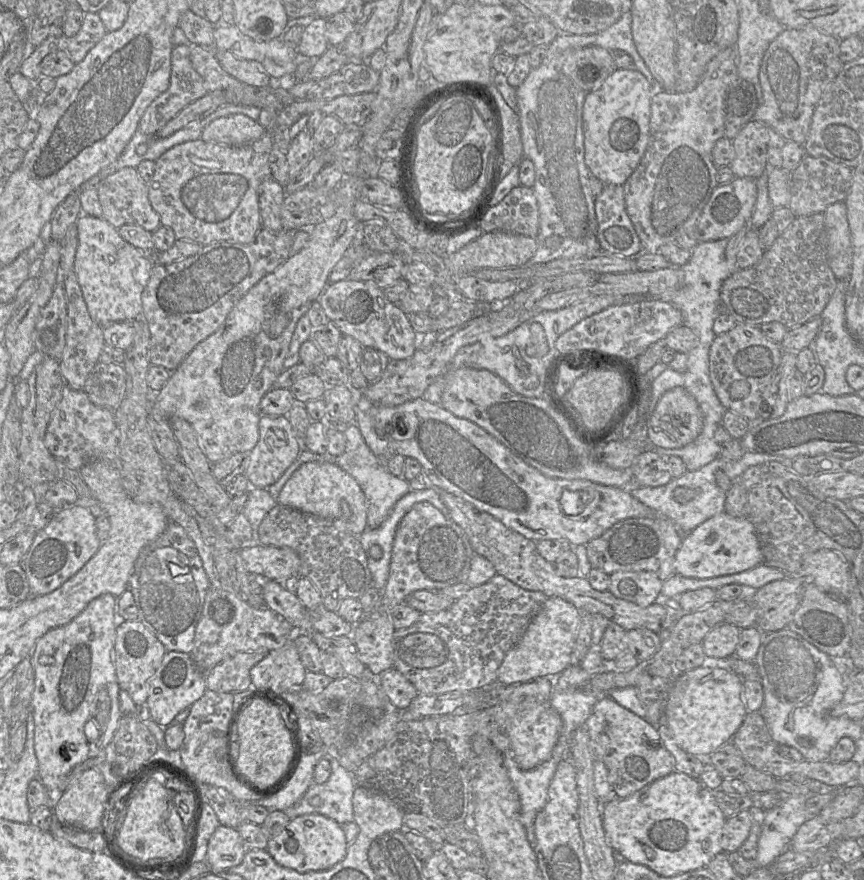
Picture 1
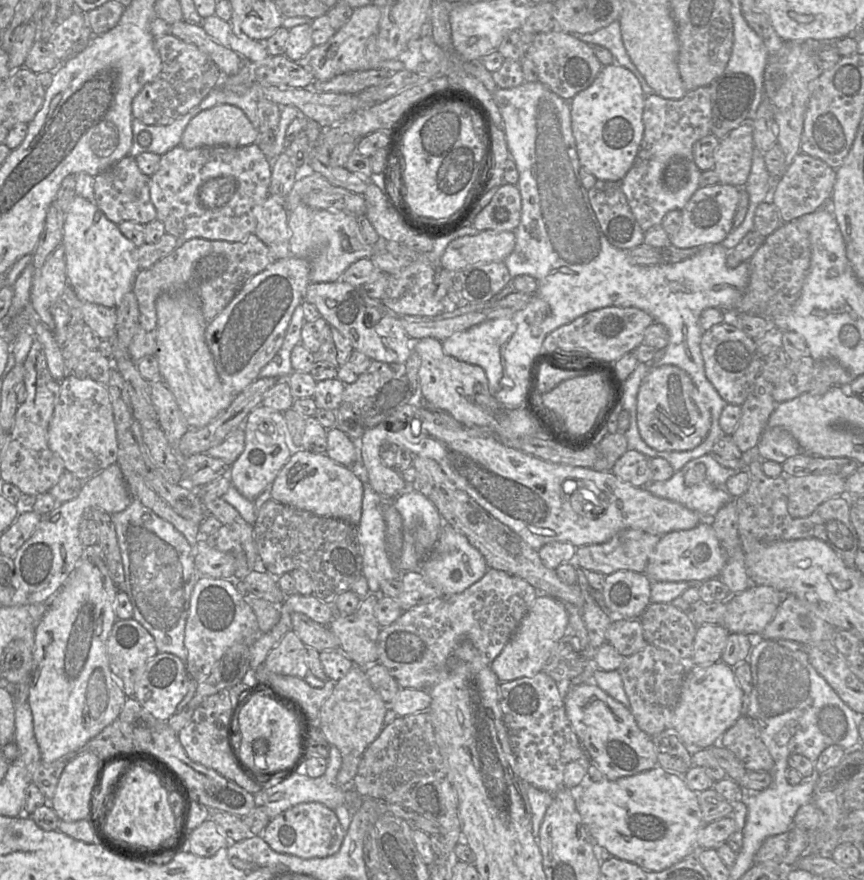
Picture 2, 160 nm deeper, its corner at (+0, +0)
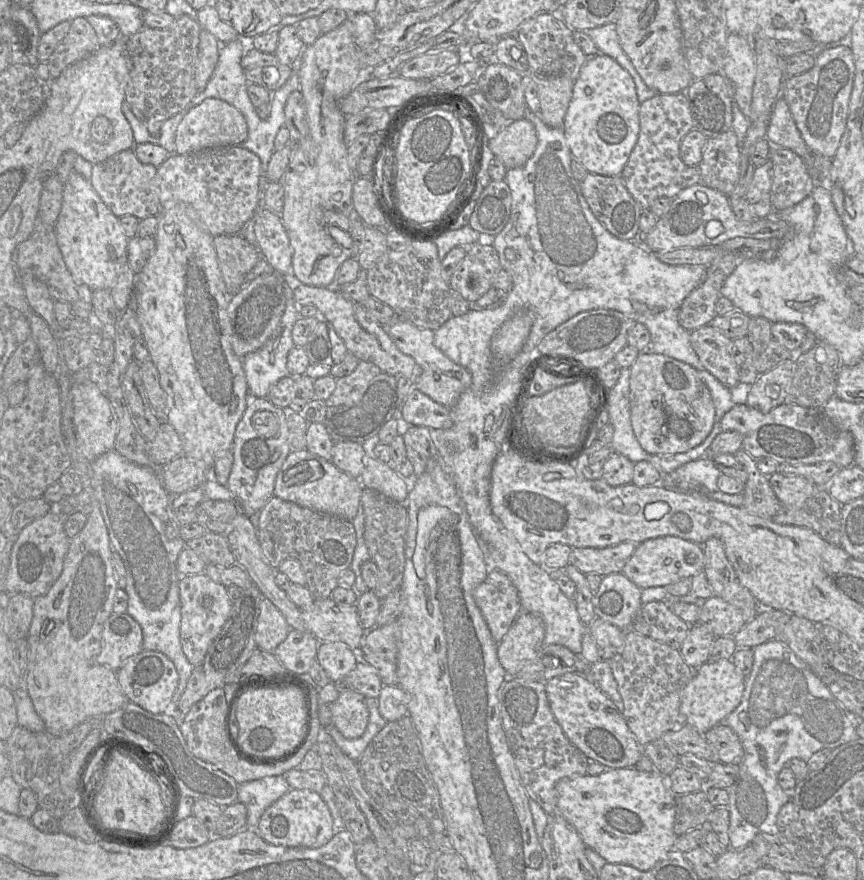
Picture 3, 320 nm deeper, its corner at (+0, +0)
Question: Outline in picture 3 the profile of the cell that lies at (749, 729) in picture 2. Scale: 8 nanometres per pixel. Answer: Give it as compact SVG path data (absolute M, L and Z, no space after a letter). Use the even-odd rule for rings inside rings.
M720 723L704 734L719 761L738 765L744 756L744 748L737 734L726 724Z

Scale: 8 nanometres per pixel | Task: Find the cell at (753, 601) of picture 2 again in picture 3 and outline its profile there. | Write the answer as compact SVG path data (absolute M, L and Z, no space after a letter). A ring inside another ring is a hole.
M711 596L703 601L697 624L706 626L716 637L733 636L745 624L741 611L723 599Z

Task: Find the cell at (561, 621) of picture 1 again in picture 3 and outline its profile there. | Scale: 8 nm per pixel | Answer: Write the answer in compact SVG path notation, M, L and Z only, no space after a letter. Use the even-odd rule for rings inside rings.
M521 613L498 644L498 659L508 676L514 676L543 647L545 627L530 613Z

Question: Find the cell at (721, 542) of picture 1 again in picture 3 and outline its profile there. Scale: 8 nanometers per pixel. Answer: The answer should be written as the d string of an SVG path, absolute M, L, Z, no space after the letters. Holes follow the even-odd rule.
M661 536L637 545L625 564L622 573L640 589L667 586L682 578L689 578L703 571L705 554L703 544L697 544L677 536Z

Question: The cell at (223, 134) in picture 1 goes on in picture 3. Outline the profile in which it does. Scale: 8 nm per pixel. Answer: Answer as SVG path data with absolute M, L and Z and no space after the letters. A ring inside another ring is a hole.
M208 98L193 108L178 125L175 136L175 154L185 155L215 147L237 146L247 137L248 127L242 113L221 99Z

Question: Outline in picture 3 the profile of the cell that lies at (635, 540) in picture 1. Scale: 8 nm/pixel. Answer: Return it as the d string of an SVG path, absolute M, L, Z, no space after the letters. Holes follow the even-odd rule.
M622 542L605 548L573 548L570 564L585 575L598 573L606 576L611 573L622 573L637 545L633 542Z

